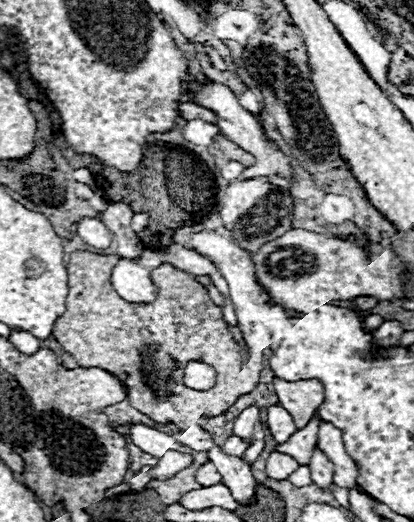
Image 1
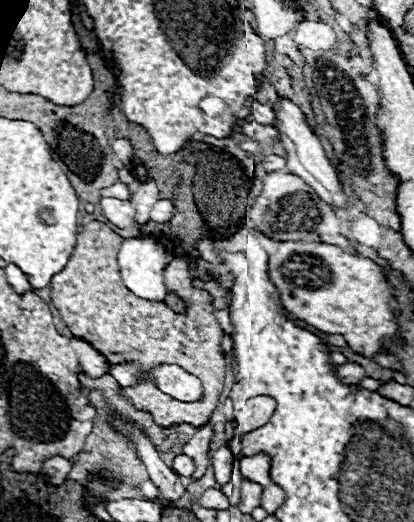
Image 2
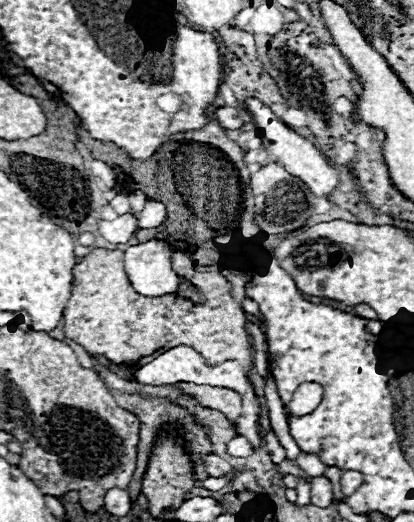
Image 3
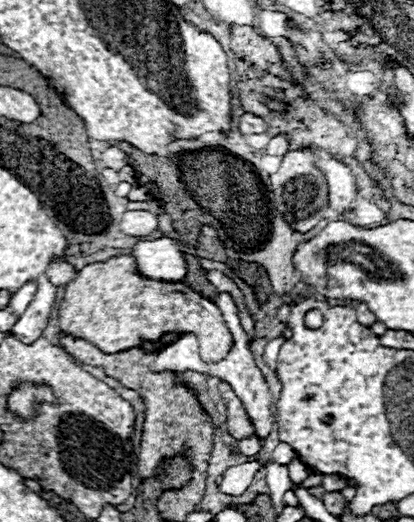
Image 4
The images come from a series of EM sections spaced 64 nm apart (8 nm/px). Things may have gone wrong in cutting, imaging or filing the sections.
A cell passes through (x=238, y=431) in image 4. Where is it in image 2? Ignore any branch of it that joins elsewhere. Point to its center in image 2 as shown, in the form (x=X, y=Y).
(x=94, y=303)

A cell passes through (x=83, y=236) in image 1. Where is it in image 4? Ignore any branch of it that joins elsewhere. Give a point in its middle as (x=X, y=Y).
(x=134, y=223)

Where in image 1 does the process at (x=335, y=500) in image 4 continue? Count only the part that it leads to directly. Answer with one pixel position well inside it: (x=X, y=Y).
(x=322, y=470)

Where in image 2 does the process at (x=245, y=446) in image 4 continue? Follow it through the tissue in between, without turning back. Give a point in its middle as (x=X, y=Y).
(x=181, y=465)

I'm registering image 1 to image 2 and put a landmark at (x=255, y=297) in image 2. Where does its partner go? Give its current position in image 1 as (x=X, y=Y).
(x=257, y=300)

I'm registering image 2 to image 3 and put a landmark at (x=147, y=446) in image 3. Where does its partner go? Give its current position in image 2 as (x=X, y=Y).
(x=98, y=434)

